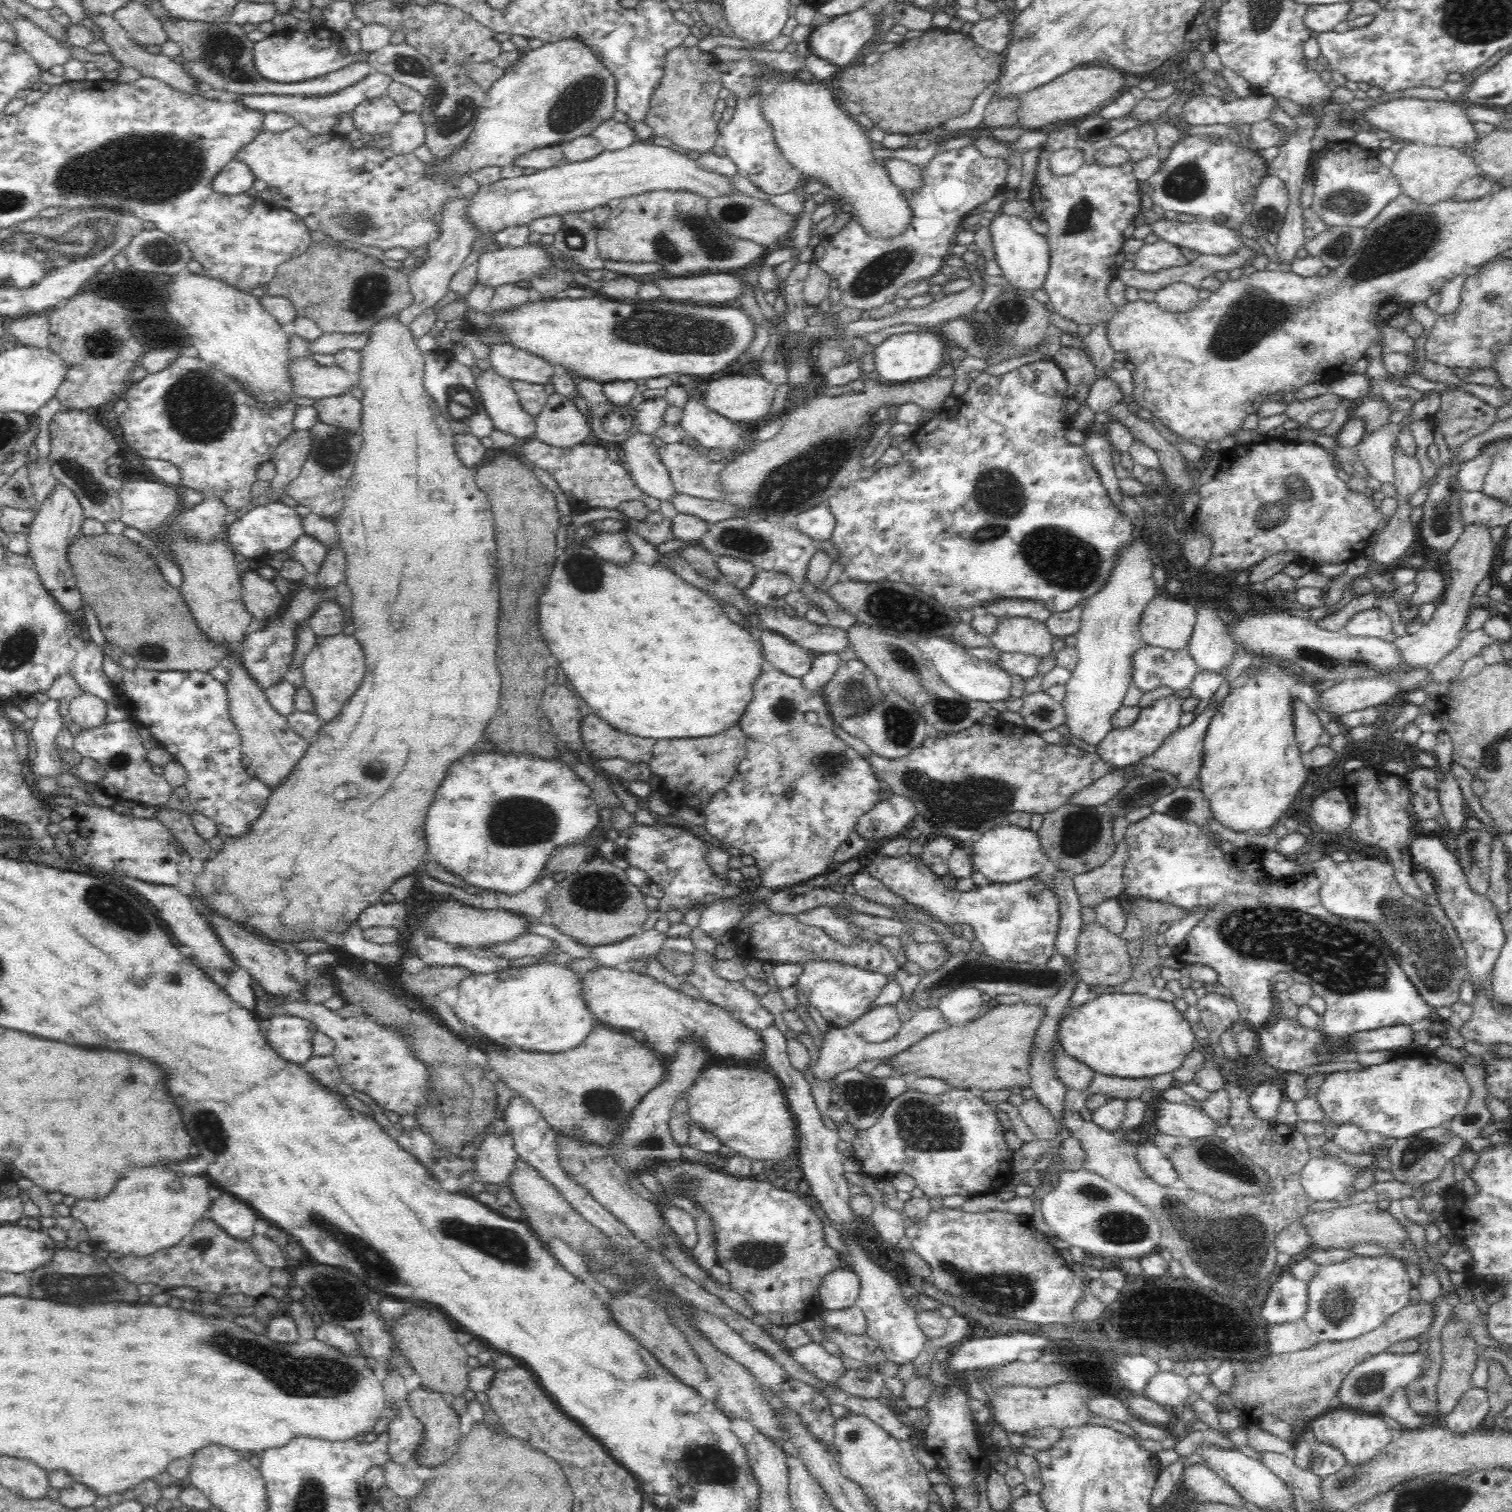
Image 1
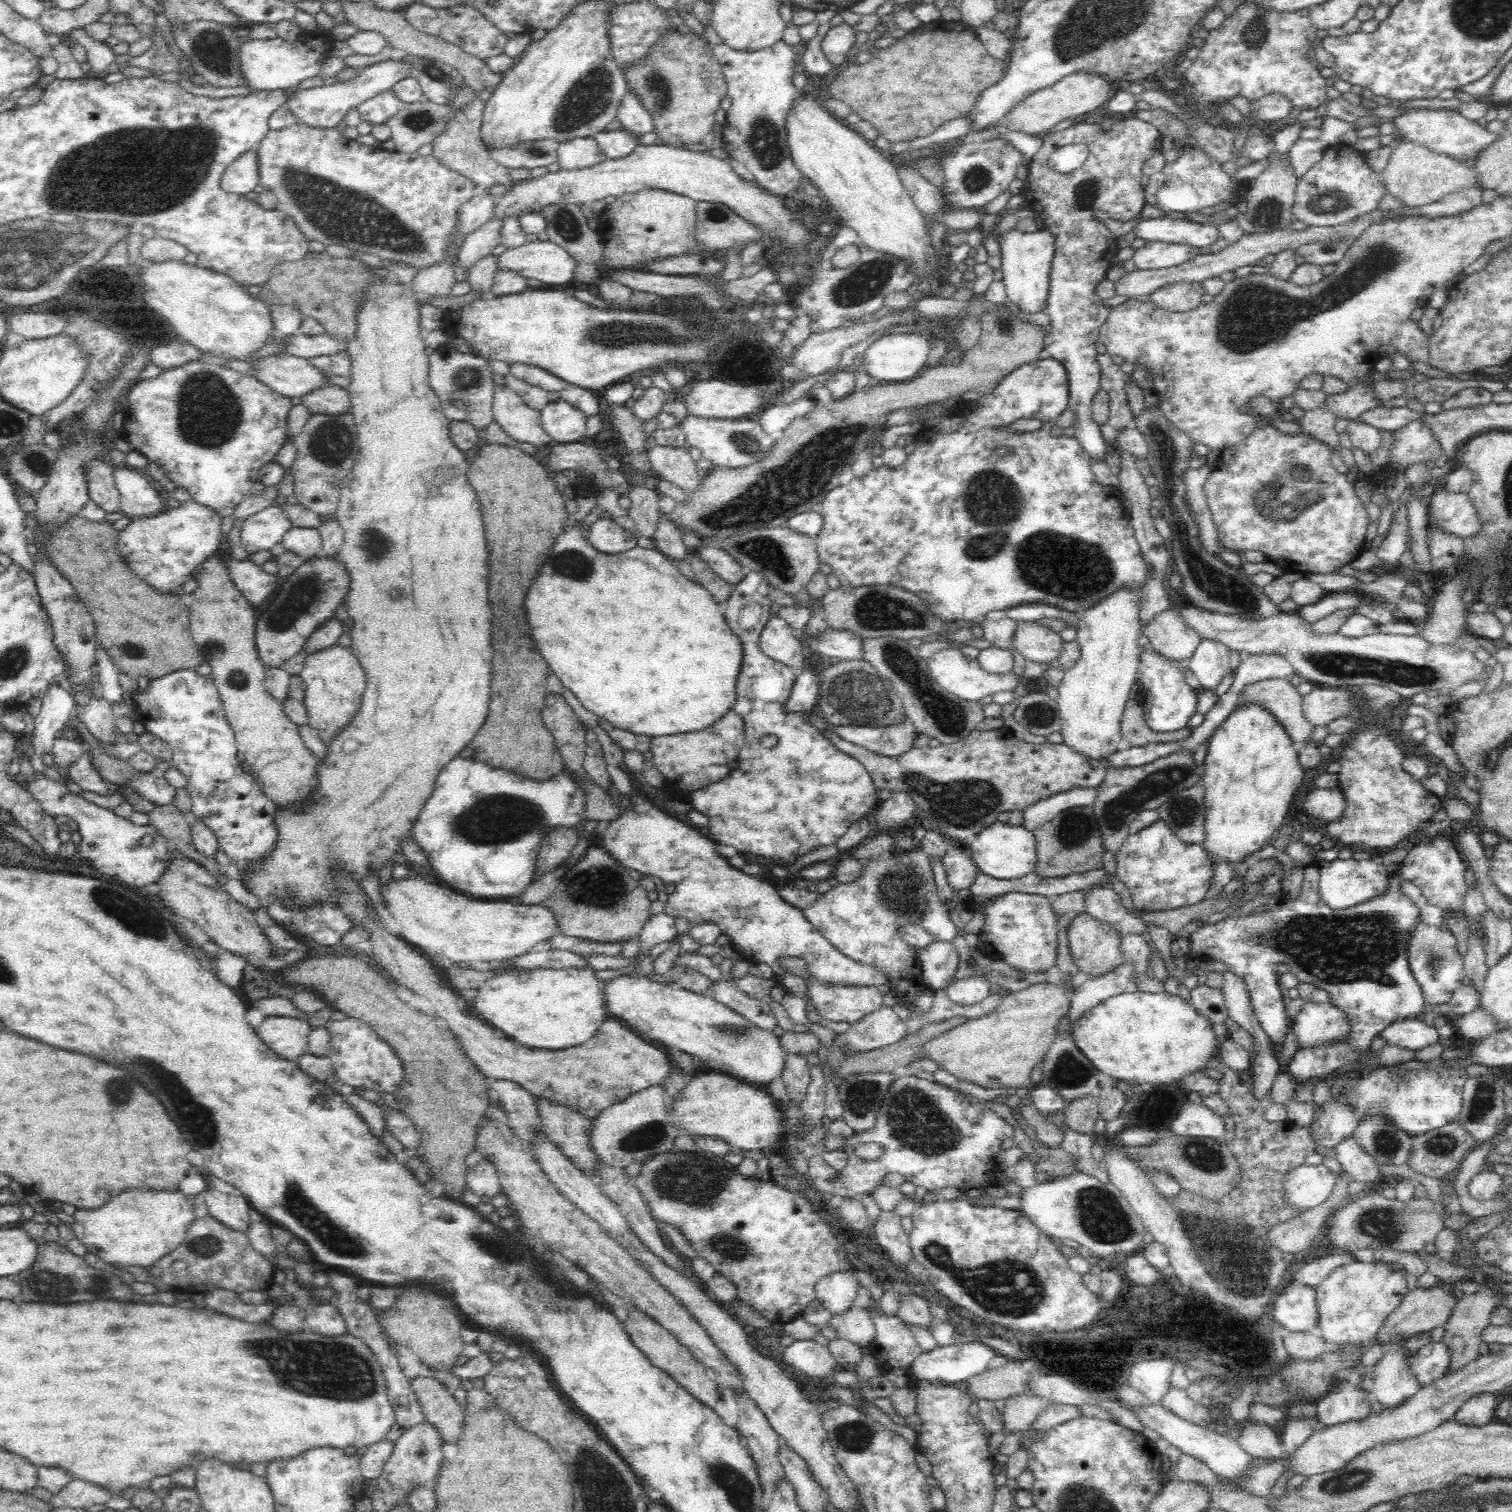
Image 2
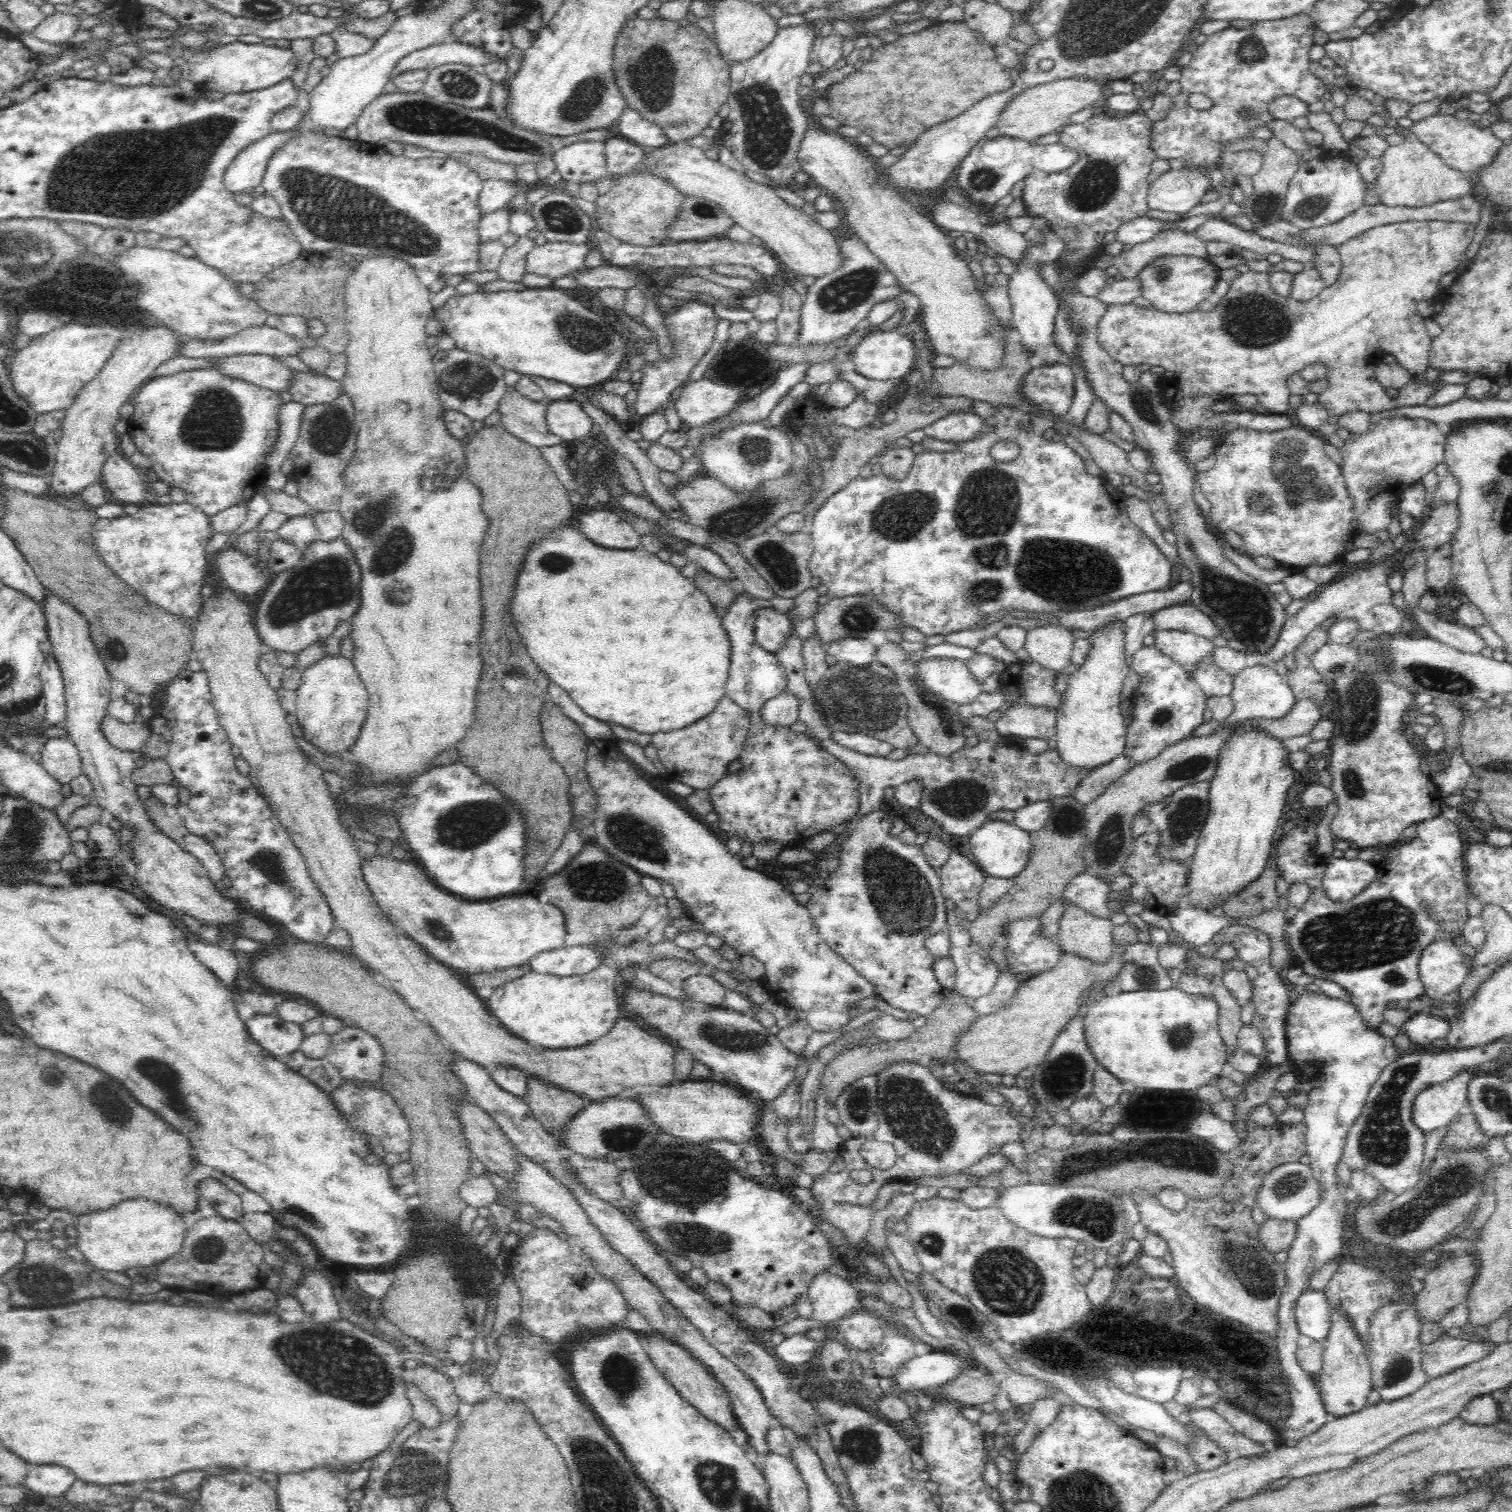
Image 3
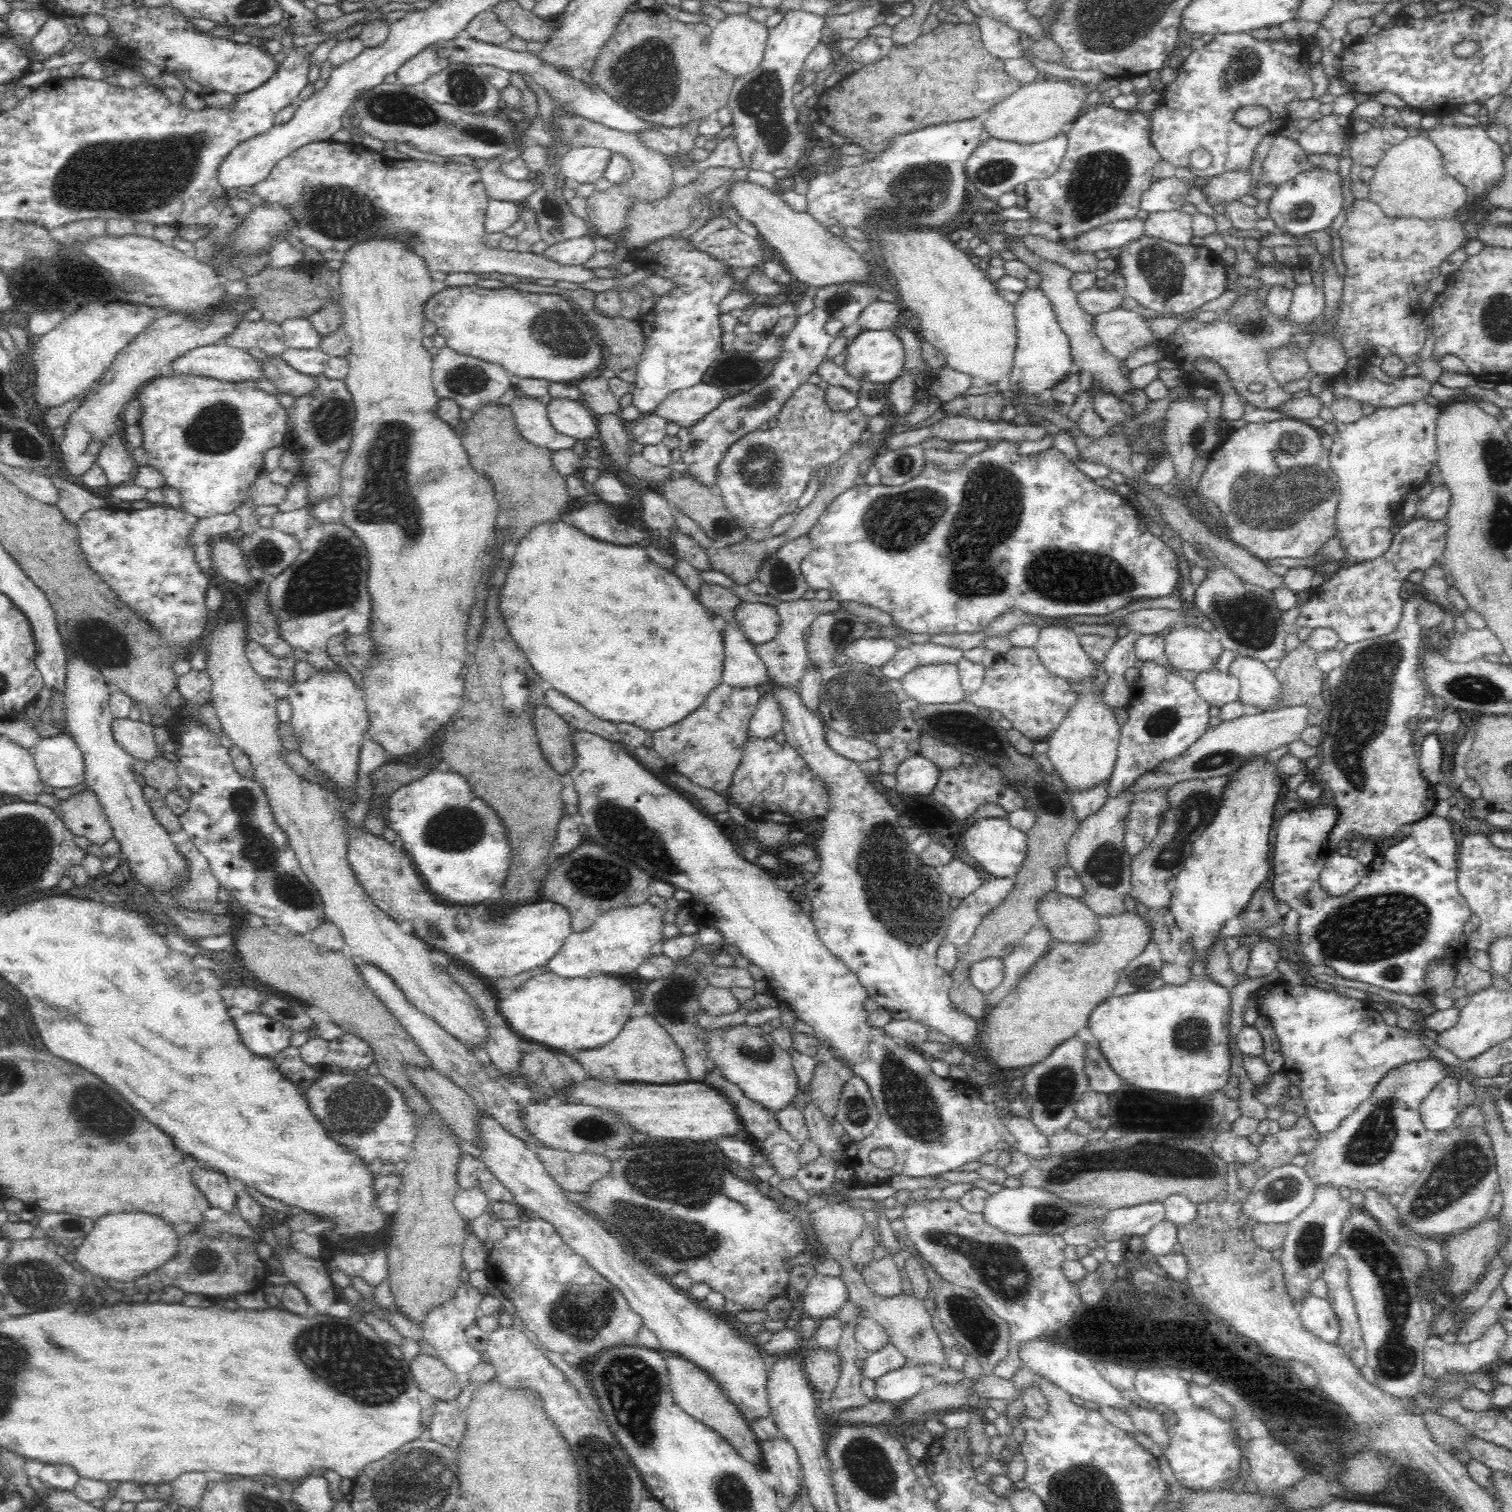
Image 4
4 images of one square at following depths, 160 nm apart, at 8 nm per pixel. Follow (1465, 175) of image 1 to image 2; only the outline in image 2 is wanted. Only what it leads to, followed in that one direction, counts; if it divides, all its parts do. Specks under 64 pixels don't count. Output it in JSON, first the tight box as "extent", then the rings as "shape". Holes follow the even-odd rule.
{"extent":[1381,140,1477,207],"shape":[[[1406,140],[1396,147],[1392,146],[1390,160],[1381,175],[1385,194],[1391,194],[1400,200],[1402,206],[1408,207],[1432,204],[1446,195],[1477,185],[1477,176],[1472,165]]]}

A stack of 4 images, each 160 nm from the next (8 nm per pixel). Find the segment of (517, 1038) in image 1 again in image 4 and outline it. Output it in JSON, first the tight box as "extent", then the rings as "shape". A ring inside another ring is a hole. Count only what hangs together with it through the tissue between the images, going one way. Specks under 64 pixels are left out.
{"extent":[499,973,636,1056],"shape":[[[554,973],[534,976],[524,986],[514,989],[508,996],[499,999],[499,1009],[508,1026],[526,1041],[536,1041],[542,1045],[554,1046],[553,1050],[566,1050],[564,1054],[572,1056],[582,1050],[592,1050],[614,1040],[624,1024],[628,1022],[636,998],[630,986],[617,977],[594,975],[586,978],[564,978]]]}

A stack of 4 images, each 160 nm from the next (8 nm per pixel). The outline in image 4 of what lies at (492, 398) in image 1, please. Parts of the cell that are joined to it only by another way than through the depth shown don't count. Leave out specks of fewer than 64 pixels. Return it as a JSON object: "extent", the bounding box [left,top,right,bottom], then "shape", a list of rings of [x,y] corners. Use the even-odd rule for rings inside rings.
{"extent":[510,397,578,452],"shape":[[[516,397],[510,404],[520,435],[532,445],[558,452],[578,450],[577,440],[560,435],[552,427],[547,415],[547,407],[538,399]]]}

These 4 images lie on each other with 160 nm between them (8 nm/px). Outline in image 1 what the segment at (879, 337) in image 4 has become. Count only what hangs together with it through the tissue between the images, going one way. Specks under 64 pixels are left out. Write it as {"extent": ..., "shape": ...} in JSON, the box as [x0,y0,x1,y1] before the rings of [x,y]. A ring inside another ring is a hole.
{"extent":[871,330,947,382],"shape":[[[928,330],[920,334],[908,332],[887,337],[880,344],[871,347],[874,363],[880,382],[916,381],[934,375],[942,368],[946,360],[947,348],[942,345],[936,330]]]}

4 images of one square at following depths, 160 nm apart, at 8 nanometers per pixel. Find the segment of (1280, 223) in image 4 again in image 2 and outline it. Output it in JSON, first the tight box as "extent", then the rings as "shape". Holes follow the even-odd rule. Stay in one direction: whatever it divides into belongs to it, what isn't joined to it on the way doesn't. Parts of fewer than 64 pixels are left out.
{"extent":[1290,143,1384,227],"shape":[[[1338,143],[1330,147],[1312,168],[1298,176],[1290,210],[1293,220],[1307,227],[1336,226],[1376,209],[1384,194],[1382,175],[1368,167],[1366,154],[1354,150],[1354,146]]]}

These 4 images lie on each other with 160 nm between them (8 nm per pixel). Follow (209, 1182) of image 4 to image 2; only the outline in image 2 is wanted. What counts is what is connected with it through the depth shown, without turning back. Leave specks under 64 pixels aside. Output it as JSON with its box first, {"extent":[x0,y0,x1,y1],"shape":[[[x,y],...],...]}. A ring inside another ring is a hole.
{"extent":[203,1187,250,1231],"shape":[[[207,1187],[203,1192],[204,1200],[209,1208],[209,1215],[232,1230],[245,1231],[250,1224],[248,1202],[233,1193],[217,1191]]]}

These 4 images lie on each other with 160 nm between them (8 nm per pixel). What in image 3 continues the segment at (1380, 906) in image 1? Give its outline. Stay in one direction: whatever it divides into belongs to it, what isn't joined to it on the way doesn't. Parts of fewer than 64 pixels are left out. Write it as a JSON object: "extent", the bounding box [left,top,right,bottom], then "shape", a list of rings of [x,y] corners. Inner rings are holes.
{"extent":[1323,855,1467,999],"shape":[[[1330,855],[1323,859],[1323,865],[1323,891],[1334,902],[1348,901],[1376,878],[1375,863],[1359,858]],[[1454,940],[1432,943],[1422,951],[1419,975],[1428,998],[1442,999],[1459,990],[1467,973],[1464,955]]]}

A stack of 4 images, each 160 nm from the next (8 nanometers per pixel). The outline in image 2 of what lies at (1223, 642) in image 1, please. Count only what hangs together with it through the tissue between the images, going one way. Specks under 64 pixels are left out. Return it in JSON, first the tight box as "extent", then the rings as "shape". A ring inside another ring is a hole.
{"extent":[1188,639,1230,690],"shape":[[[1201,639],[1193,657],[1188,660],[1189,670],[1200,682],[1200,690],[1215,690],[1230,672],[1229,648],[1206,639]]]}

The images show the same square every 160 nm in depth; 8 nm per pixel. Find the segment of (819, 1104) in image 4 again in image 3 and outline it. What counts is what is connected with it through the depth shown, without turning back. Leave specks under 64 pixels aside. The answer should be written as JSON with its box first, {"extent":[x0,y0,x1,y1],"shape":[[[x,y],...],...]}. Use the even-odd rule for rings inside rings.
{"extent":[819,986,980,1108],"shape":[[[953,986],[948,987],[949,996],[943,998],[942,1004],[929,1014],[925,1026],[920,1027],[904,1040],[891,1041],[879,1044],[863,1045],[853,1049],[842,1050],[837,1058],[834,1058],[826,1067],[820,1080],[819,1091],[824,1093],[824,1101],[828,1108],[834,1108],[837,1098],[844,1089],[863,1076],[875,1075],[884,1066],[890,1064],[910,1061],[922,1066],[930,1065],[930,1060],[946,1060],[953,1056],[955,1044],[980,1017],[977,1010],[973,1008],[974,998],[962,996]]]}

